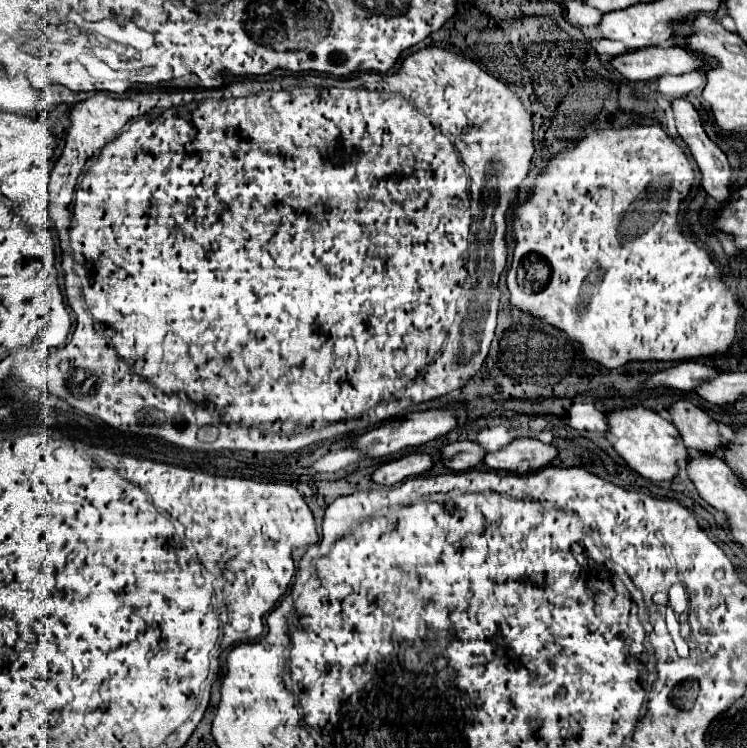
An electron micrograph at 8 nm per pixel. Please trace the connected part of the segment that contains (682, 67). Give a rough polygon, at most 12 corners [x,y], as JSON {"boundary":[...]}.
{"boundary":[[682,46],[640,48],[610,64],[628,82],[704,66]]}

